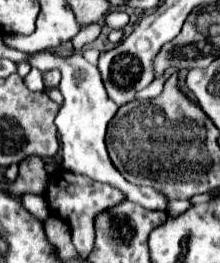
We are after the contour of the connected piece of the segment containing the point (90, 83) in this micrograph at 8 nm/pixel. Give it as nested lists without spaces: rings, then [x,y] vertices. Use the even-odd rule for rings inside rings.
[[[51,51],[34,53],[27,55],[27,63],[31,67],[37,67],[39,71],[47,71],[47,69],[59,69],[63,79],[61,79],[61,93],[65,97],[65,103],[59,109],[59,115],[55,119],[55,125],[59,129],[59,137],[61,137],[61,167],[67,173],[79,173],[85,177],[91,177],[99,183],[107,183],[107,185],[115,185],[117,189],[123,189],[123,193],[127,193],[127,199],[131,199],[133,203],[139,203],[143,207],[151,207],[151,209],[165,209],[167,207],[167,197],[163,197],[159,191],[155,193],[155,189],[151,187],[135,187],[129,181],[125,181],[121,177],[119,171],[115,171],[115,165],[111,165],[107,147],[105,147],[105,129],[107,123],[111,121],[111,117],[117,111],[117,105],[107,97],[107,91],[103,87],[99,69],[95,65],[91,65],[89,61],[83,59],[81,53],[73,53],[69,57],[59,57]]]

